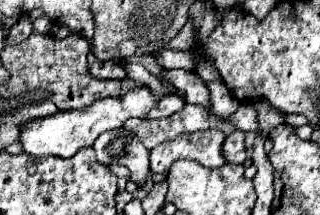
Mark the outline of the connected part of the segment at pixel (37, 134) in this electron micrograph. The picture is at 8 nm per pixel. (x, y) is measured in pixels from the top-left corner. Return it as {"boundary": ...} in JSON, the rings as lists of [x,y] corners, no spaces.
{"boundary":[[[141,86],[141,88],[133,88],[123,96],[117,98],[101,98],[97,102],[93,102],[89,108],[83,110],[69,110],[69,112],[57,112],[53,116],[47,118],[37,118],[37,120],[29,120],[23,126],[21,132],[21,144],[23,150],[31,156],[61,156],[61,158],[69,158],[73,156],[79,148],[83,146],[91,146],[93,140],[97,140],[97,136],[101,132],[107,130],[115,130],[121,128],[125,120],[129,118],[147,118],[149,110],[157,104],[157,100],[161,100],[161,94],[155,94],[149,86]]]}

